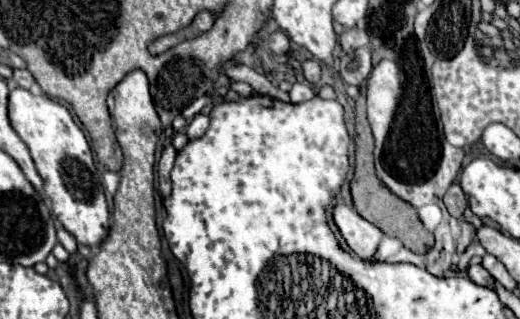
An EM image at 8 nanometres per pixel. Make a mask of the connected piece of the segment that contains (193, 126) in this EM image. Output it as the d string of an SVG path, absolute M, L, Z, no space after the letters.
M197 115L189 125L187 125L187 137L189 139L199 139L205 135L205 131L209 129L209 115Z

